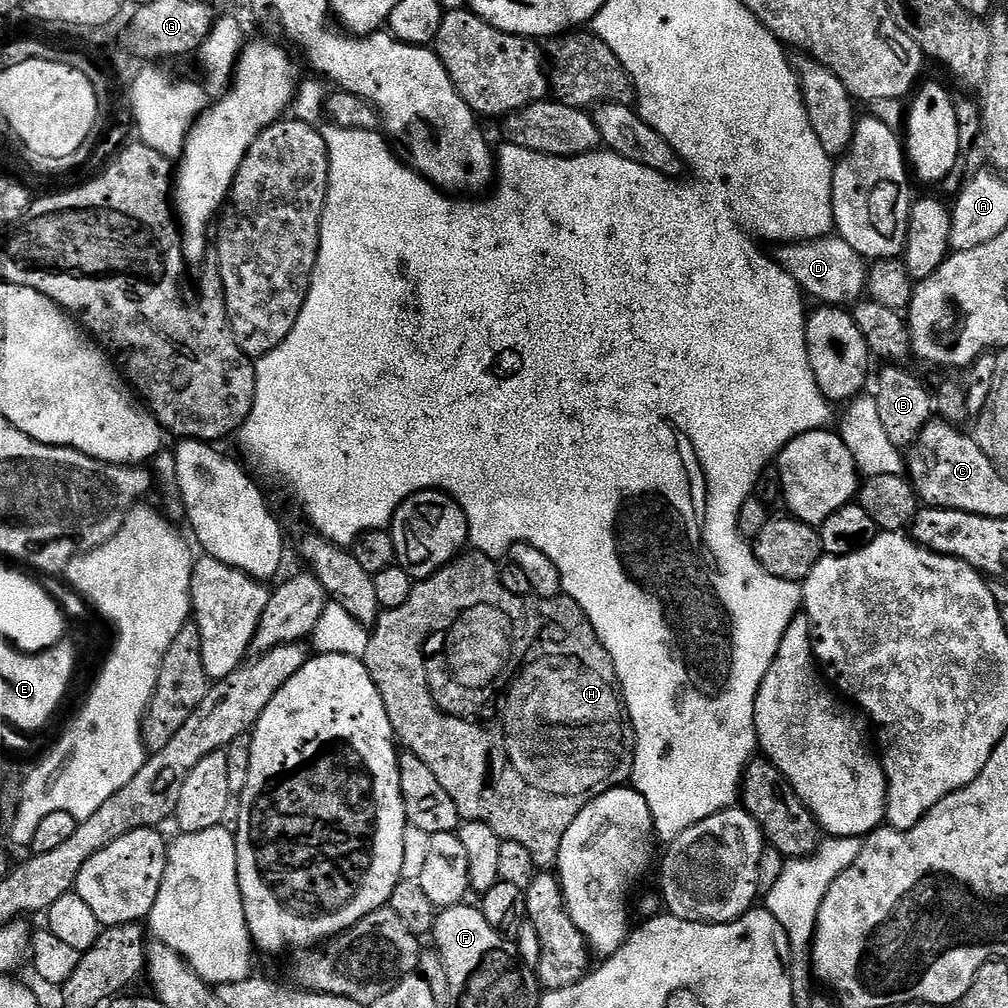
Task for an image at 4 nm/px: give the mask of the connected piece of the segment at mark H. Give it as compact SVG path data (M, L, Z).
M468 550L448 563L445 568L437 570L433 576L428 576L424 580L415 581L410 590L410 598L406 598L406 602L402 602L402 606L381 611L374 627L371 629L368 638L368 649L362 659L367 664L370 674L374 678L374 682L382 694L382 702L386 706L386 712L392 723L392 728L396 731L399 743L407 751L418 754L418 758L422 758L422 762L426 762L426 766L430 766L430 770L434 770L434 778L438 778L438 782L442 782L442 788L450 794L450 798L454 798L454 806L458 806L461 821L467 822L473 820L474 822L482 822L486 826L490 826L490 830L494 830L494 834L498 834L501 840L518 842L521 846L526 846L526 850L530 850L530 858L534 858L537 869L551 869L559 861L562 838L566 838L566 830L570 830L570 826L574 823L574 818L578 818L578 814L582 814L582 810L586 810L586 806L593 798L606 794L611 788L619 788L627 785L632 779L632 767L634 766L634 758L636 757L636 732L632 728L631 720L626 715L626 709L622 703L622 696L618 691L616 671L612 665L610 654L602 646L600 639L597 638L595 630L592 629L590 622L584 616L584 611L580 609L578 602L574 602L569 596L563 594L543 598L535 594L531 596L515 596L514 594L510 594L510 590L506 590L506 586L502 586L500 569L497 561L491 556L484 556L481 552Z

